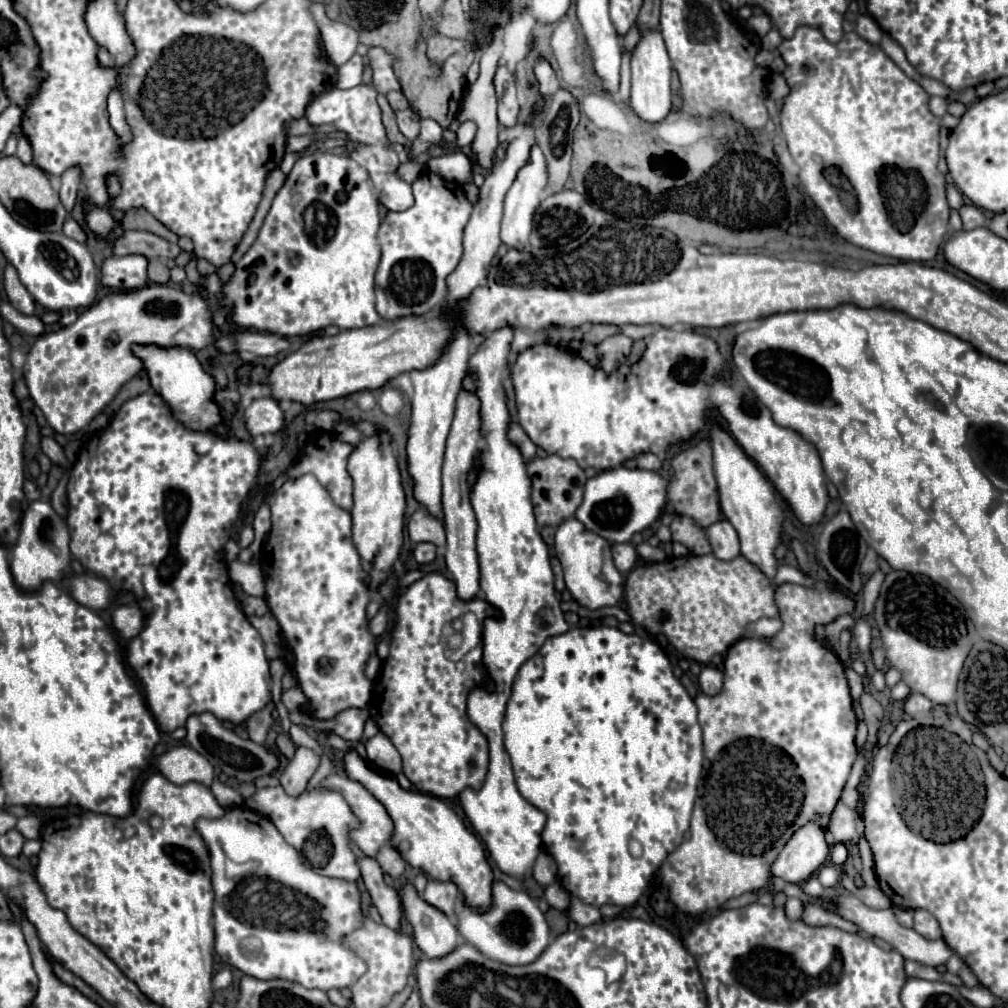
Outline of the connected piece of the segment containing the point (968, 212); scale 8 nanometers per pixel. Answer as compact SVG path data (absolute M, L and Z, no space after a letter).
M963 205L959 209L959 215L963 219L963 225L965 229L975 229L975 227L983 227L985 225L985 215L981 213L979 207L975 205Z

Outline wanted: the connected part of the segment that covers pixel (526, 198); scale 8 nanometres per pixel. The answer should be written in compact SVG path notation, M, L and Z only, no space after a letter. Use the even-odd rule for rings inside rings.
M533 147L533 155L529 165L525 165L521 169L521 175L517 177L517 181L513 183L513 187L509 189L507 197L505 197L505 215L503 215L503 223L501 223L501 243L507 249L517 249L523 251L533 227L533 215L535 209L539 207L539 201L543 197L543 189L545 189L545 157L541 155L539 147Z

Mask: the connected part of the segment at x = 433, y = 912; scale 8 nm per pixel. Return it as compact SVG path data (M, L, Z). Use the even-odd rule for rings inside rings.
M411 883L403 885L401 907L407 921L413 925L415 945L427 957L435 959L437 955L447 955L457 947L459 935L451 919L437 907L429 905Z

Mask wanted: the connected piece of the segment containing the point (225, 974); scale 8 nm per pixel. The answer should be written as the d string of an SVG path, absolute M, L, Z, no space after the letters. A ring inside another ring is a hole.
M221 967L215 975L213 975L213 989L225 989L231 983L231 969L229 967Z

